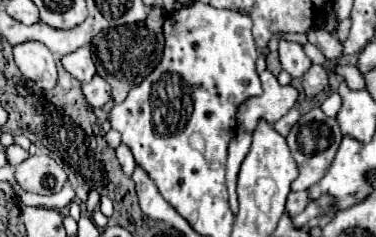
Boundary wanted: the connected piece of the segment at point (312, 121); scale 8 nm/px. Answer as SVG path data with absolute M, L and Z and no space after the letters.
M313 107L309 113L301 115L301 119L291 127L291 131L287 135L287 145L293 153L297 167L299 167L299 177L291 183L293 191L309 189L311 185L315 185L323 179L323 175L327 173L327 169L329 169L337 149L339 149L341 139L343 139L343 133L341 133L337 119L327 117L319 107Z

